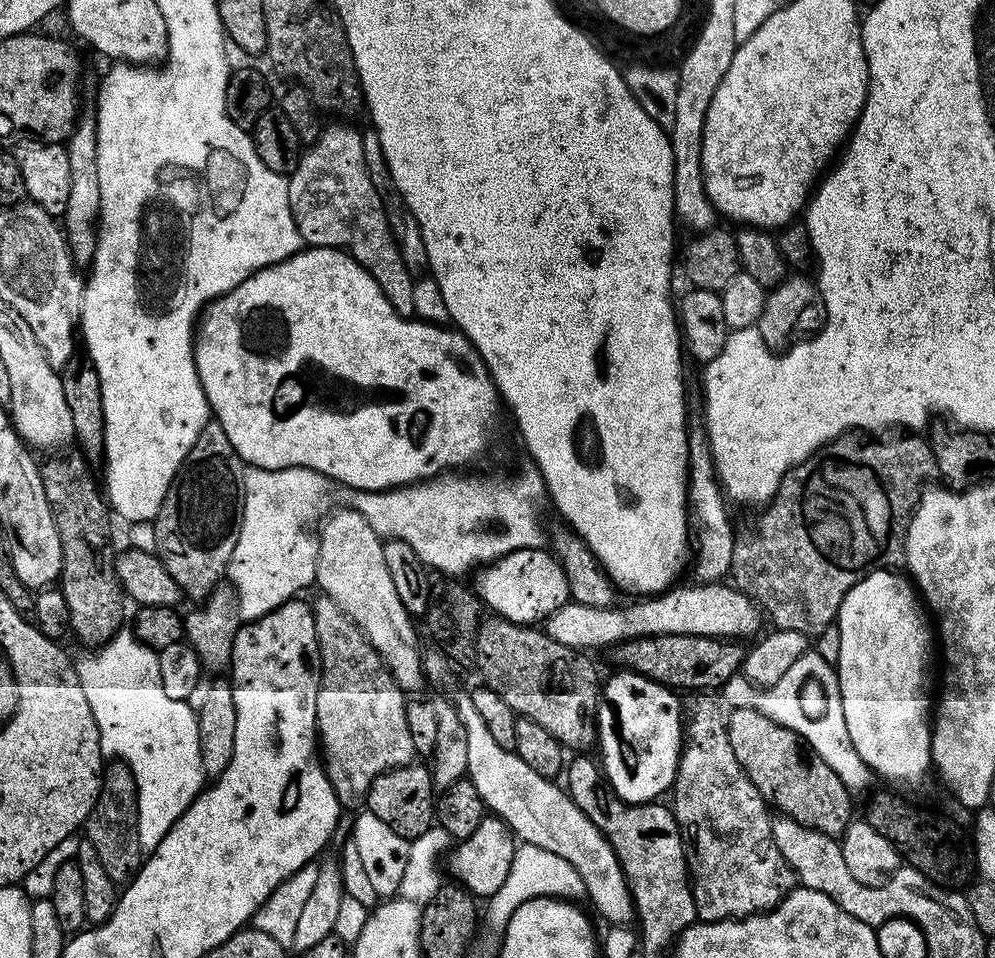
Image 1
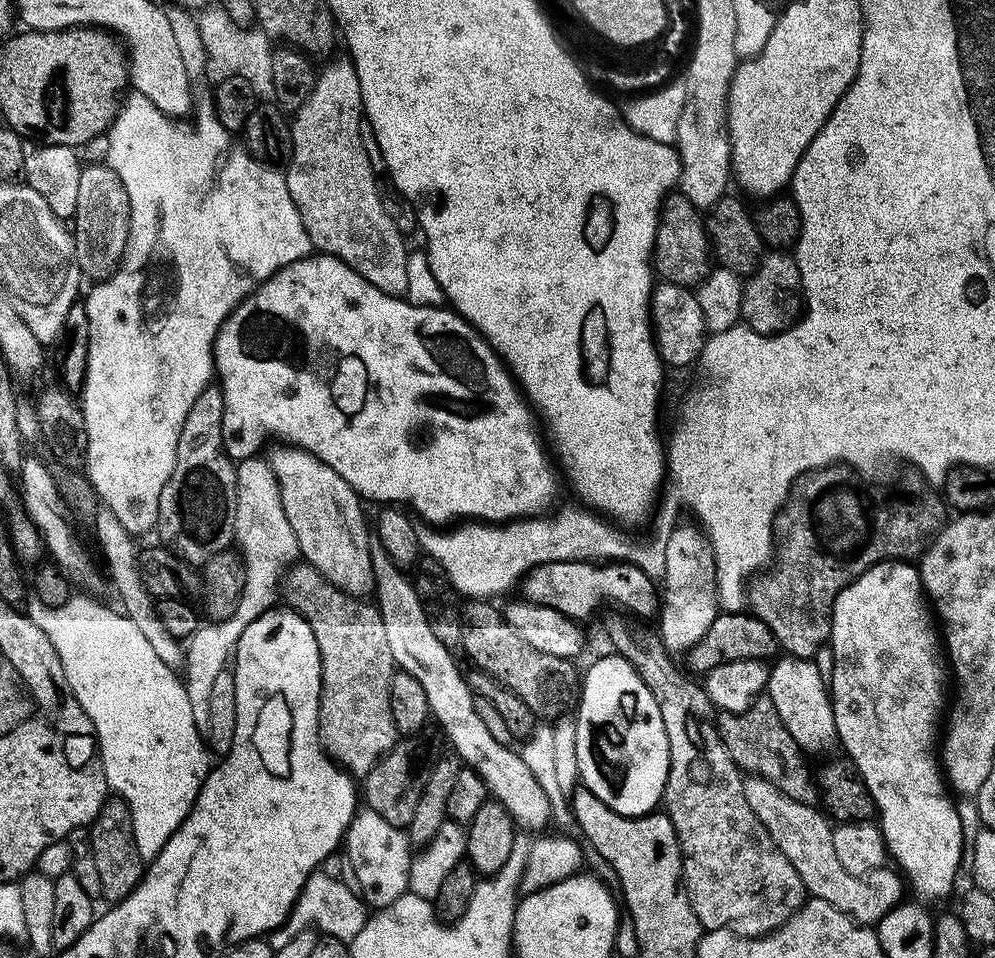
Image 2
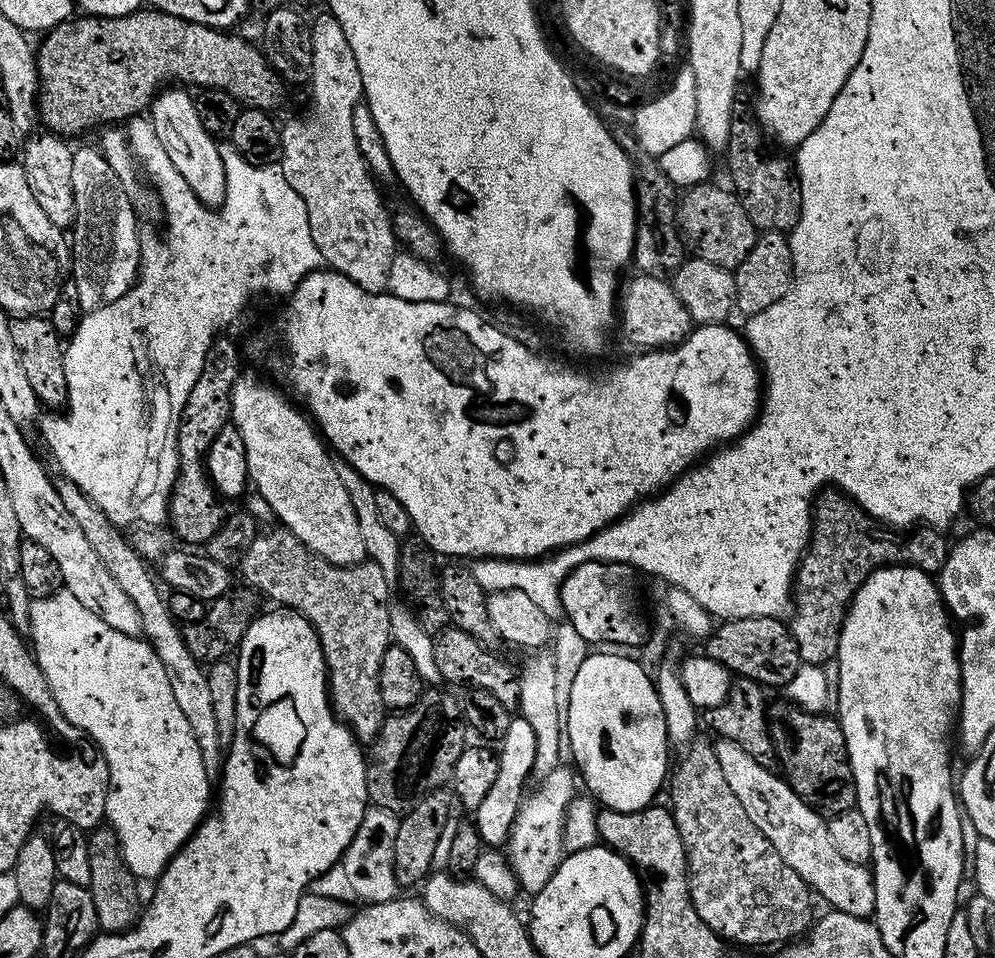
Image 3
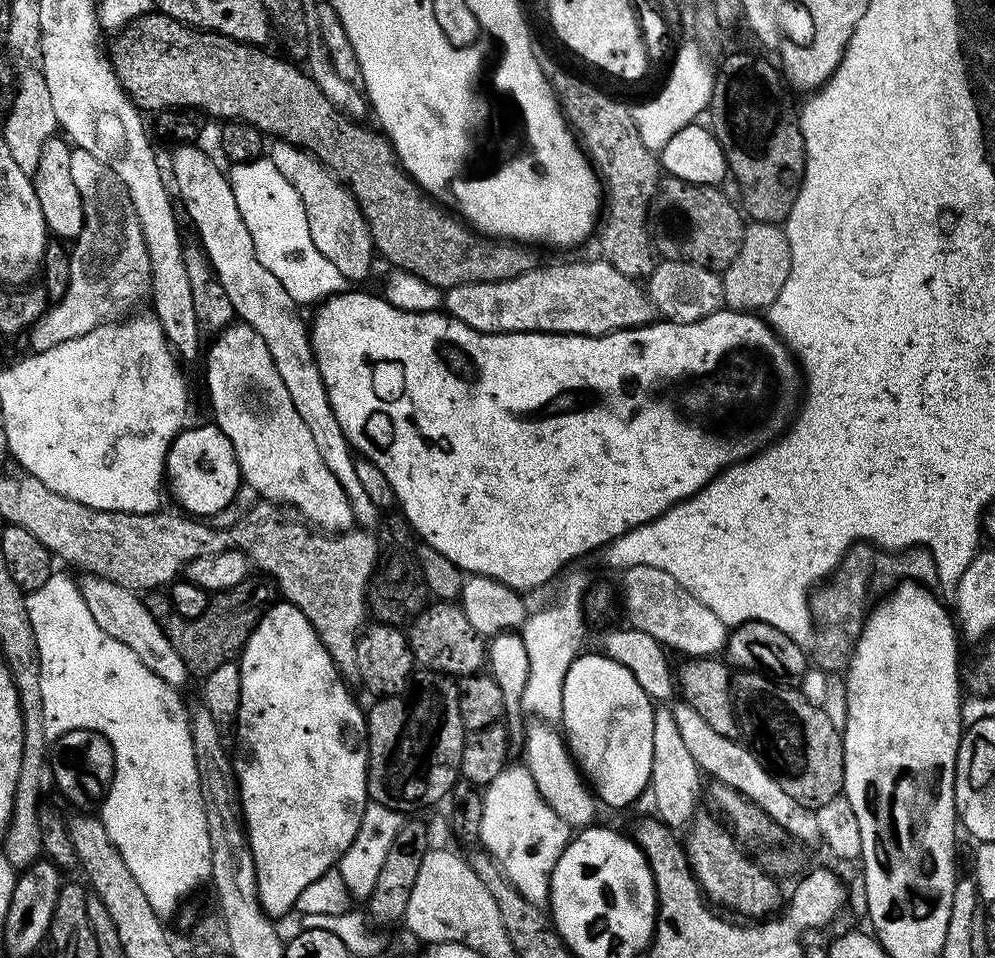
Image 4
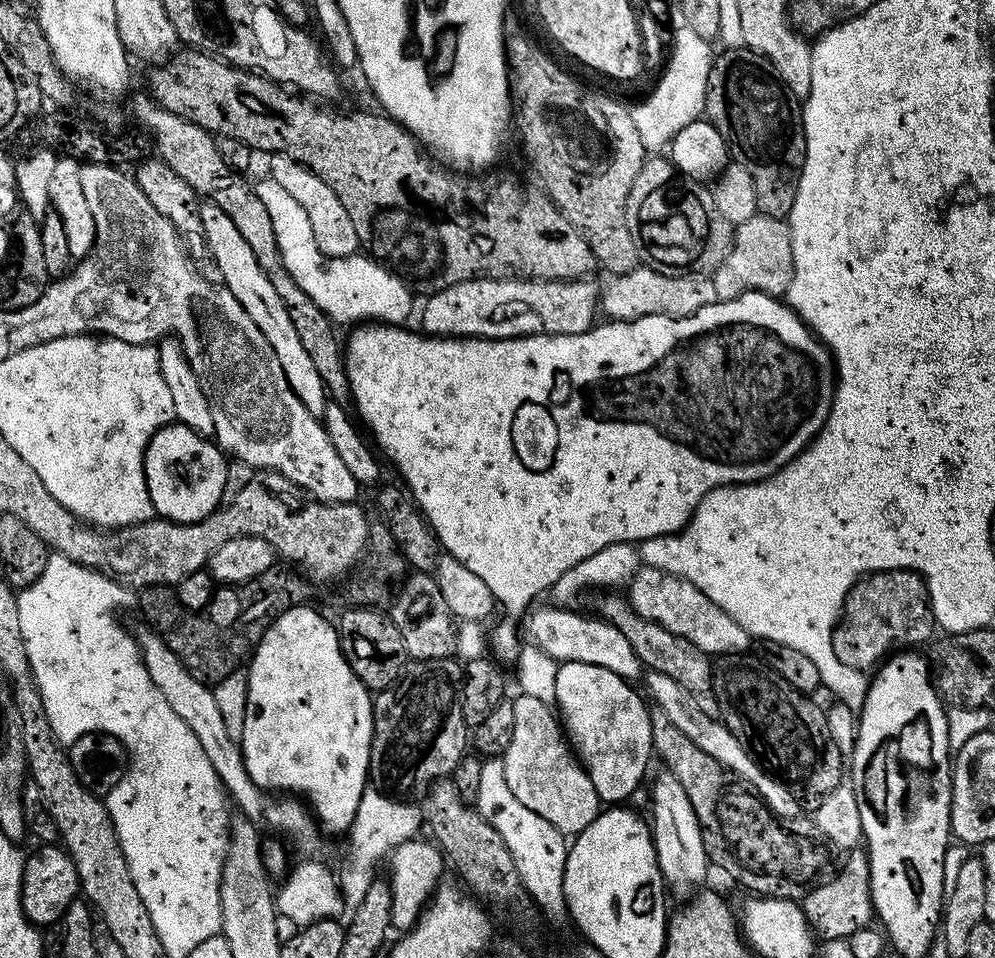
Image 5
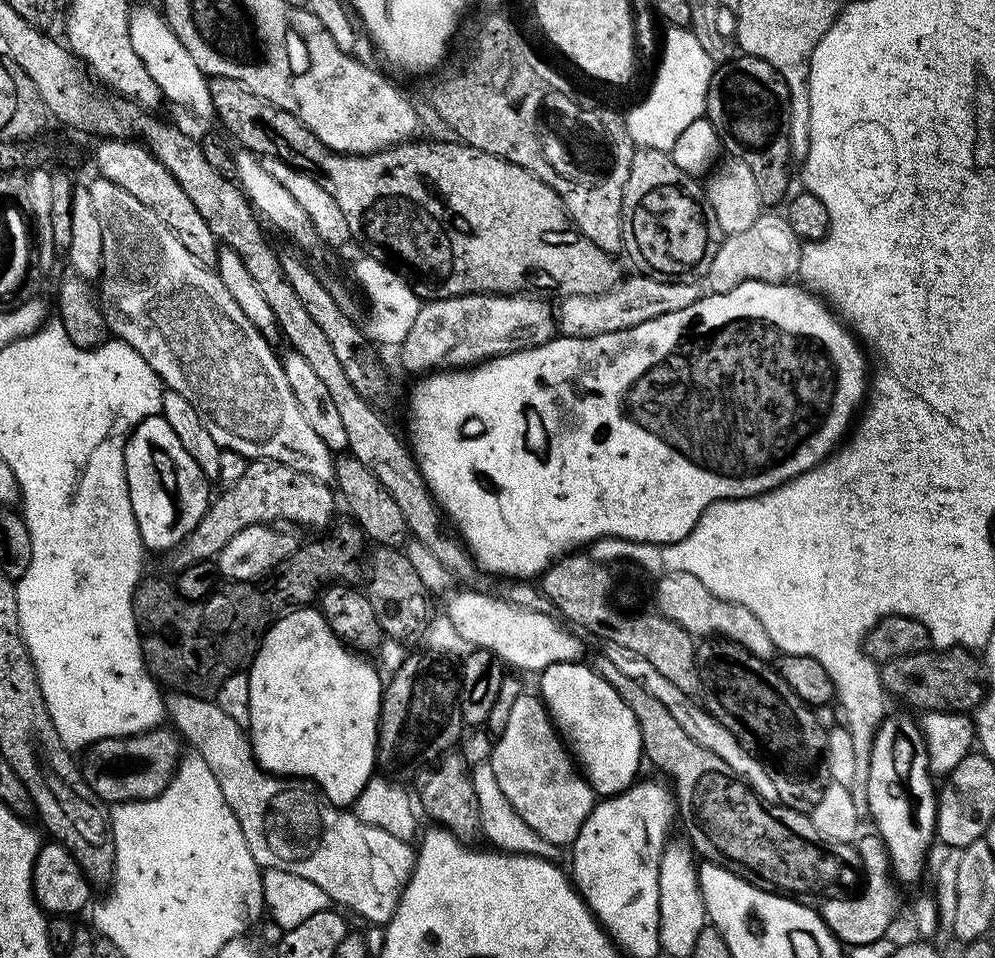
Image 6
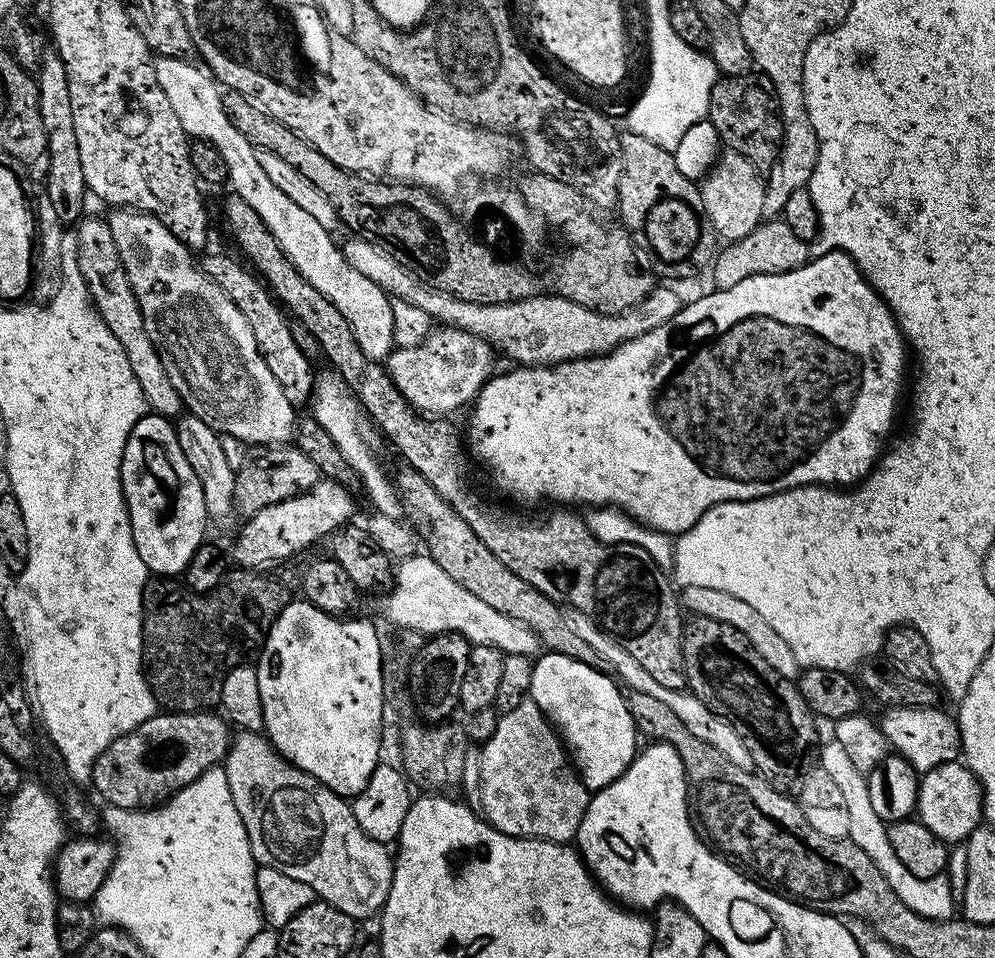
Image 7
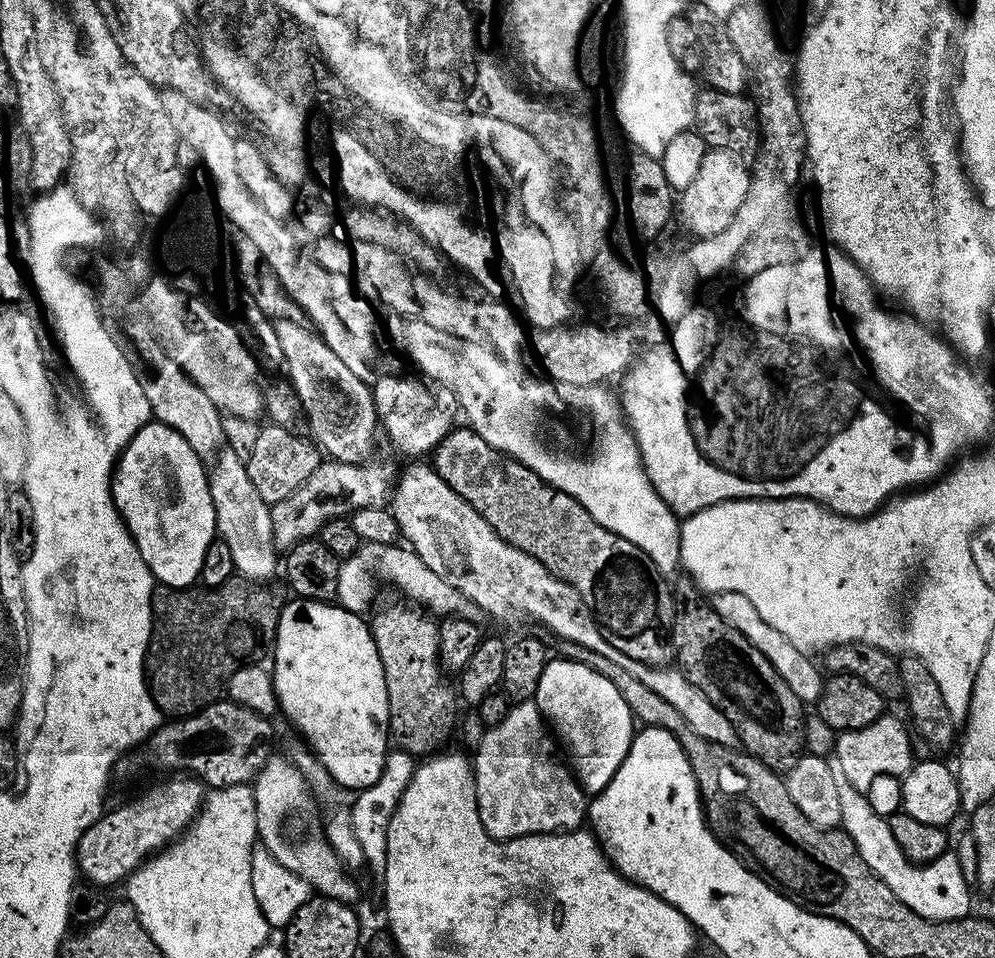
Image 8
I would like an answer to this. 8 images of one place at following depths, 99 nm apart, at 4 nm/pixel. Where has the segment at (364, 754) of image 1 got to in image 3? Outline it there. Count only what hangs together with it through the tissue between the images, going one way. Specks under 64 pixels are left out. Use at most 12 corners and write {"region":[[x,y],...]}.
{"region":[[283,526],[241,555],[243,583],[307,618],[333,712],[357,740],[386,719],[390,582]]}

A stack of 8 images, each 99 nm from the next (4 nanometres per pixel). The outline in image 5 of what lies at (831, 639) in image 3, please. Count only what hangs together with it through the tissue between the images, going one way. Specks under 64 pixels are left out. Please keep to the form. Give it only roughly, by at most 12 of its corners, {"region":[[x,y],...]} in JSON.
{"region":[[908,568],[869,572],[844,600],[834,655],[867,673],[927,645],[928,591]]}

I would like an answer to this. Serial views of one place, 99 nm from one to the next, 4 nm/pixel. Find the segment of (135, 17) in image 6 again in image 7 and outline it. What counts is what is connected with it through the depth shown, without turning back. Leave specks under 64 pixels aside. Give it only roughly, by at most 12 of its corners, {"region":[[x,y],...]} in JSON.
{"region":[[156,56],[158,86],[191,139],[257,160],[203,67]]}

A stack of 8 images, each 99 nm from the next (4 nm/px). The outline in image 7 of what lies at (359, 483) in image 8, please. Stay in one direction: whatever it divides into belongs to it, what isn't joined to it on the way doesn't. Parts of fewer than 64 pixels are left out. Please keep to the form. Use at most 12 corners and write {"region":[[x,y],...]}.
{"region":[[322,478],[243,521],[230,556],[268,570],[353,519],[349,489]]}

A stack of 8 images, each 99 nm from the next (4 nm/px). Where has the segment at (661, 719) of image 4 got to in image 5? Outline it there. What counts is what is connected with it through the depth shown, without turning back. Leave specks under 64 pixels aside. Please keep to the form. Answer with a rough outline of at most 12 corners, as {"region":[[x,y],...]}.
{"region":[[678,778],[652,784],[650,831],[665,885],[691,893],[710,869]]}

